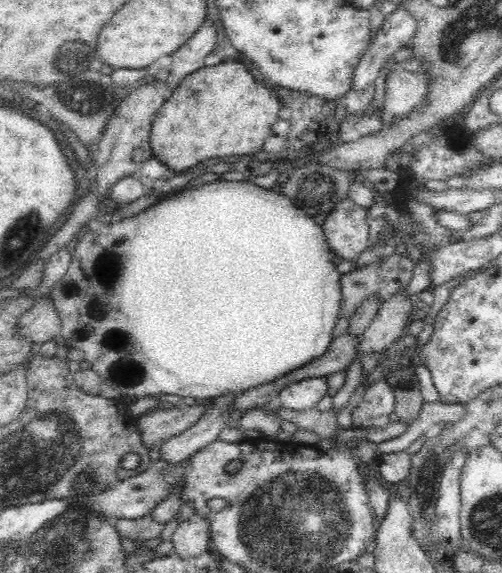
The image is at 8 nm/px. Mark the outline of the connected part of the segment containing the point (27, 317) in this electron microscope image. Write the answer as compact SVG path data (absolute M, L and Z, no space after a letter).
M52 296L35 301L18 320L19 333L38 346L51 340L60 341L61 319Z

